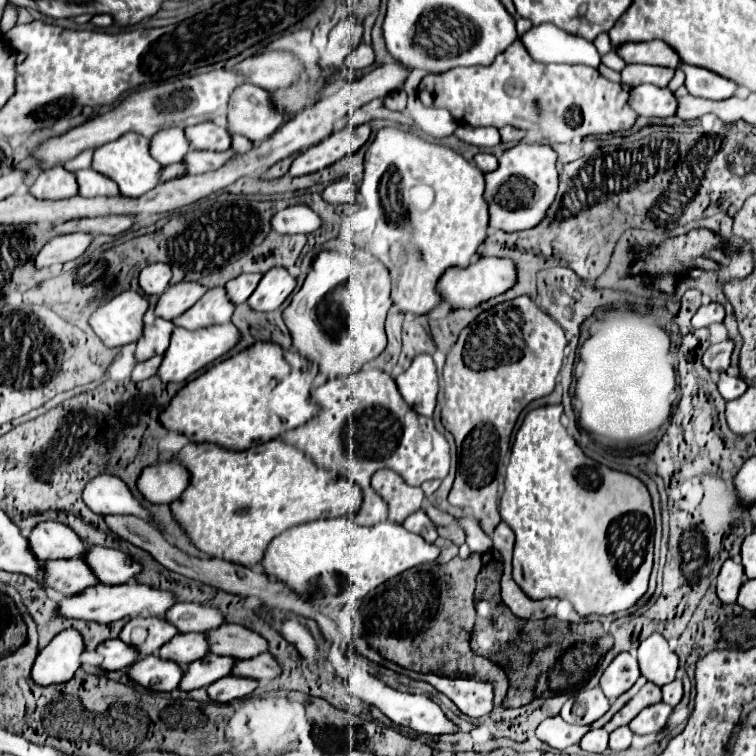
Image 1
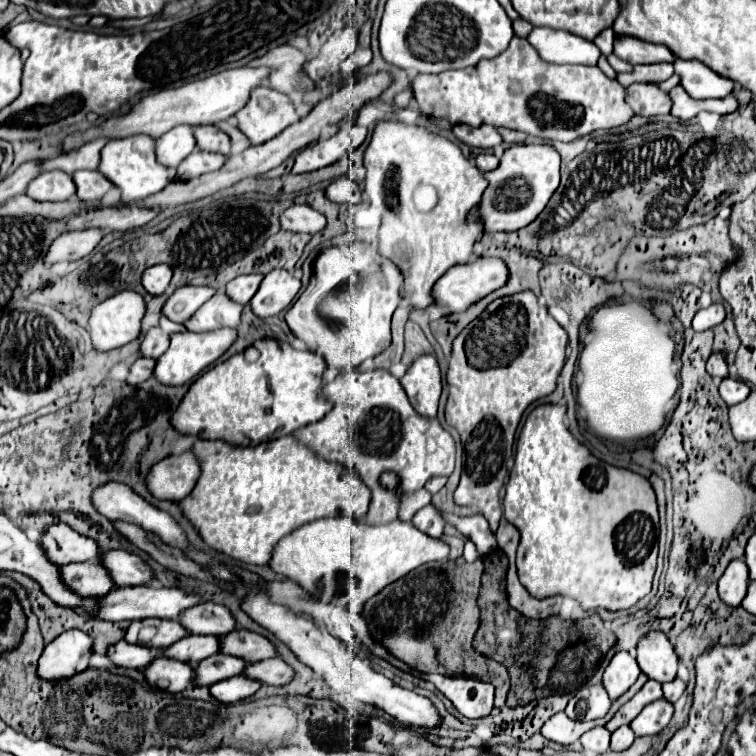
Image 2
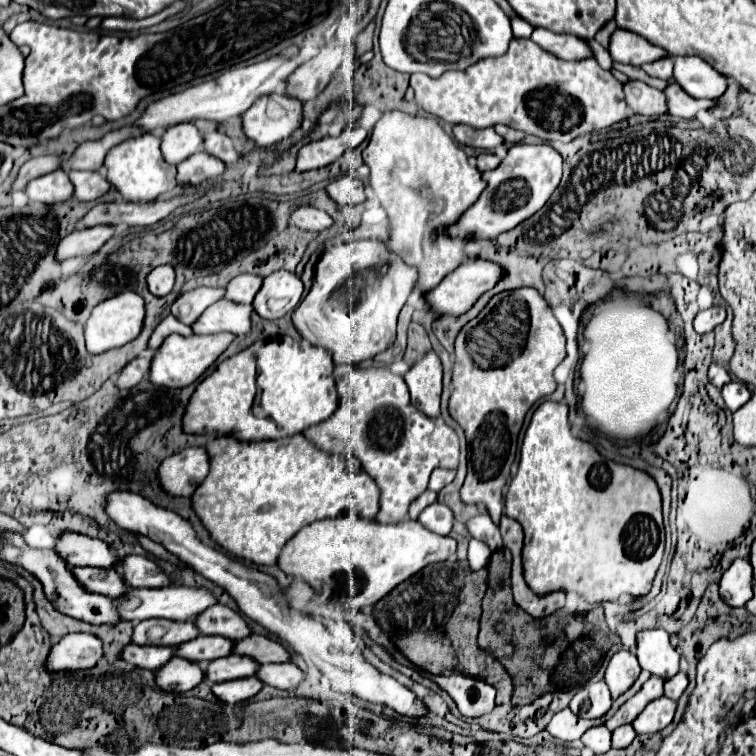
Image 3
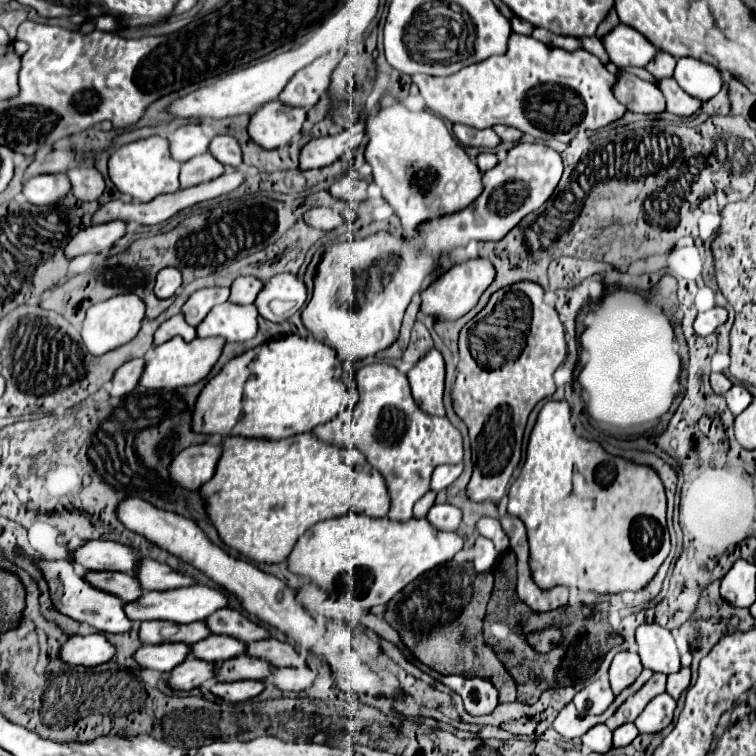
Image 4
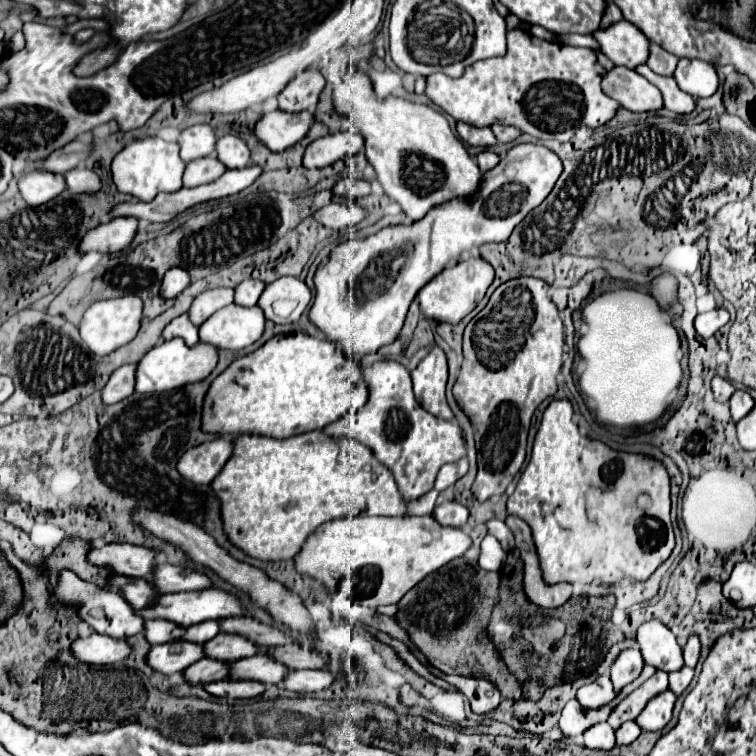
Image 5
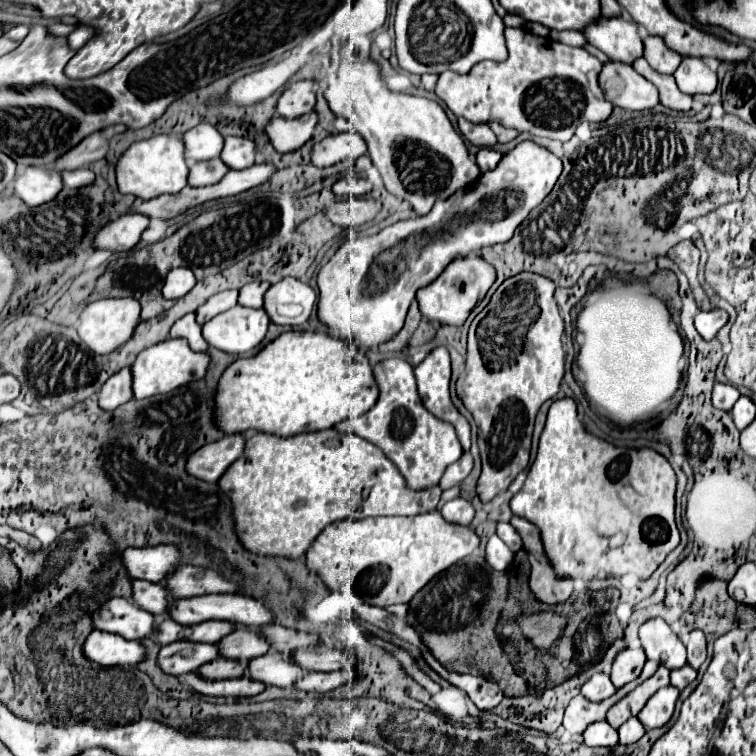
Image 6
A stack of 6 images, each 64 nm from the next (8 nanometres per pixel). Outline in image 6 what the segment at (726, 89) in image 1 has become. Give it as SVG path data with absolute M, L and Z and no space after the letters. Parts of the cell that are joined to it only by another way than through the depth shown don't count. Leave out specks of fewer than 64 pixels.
M682 58L678 70L674 72L676 84L682 92L694 94L712 94L716 90L716 72L704 64L700 58Z

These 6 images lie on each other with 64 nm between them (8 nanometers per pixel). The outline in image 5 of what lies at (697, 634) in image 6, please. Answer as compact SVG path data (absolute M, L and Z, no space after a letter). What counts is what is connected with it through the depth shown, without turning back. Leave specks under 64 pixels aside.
M690 636L688 644L684 648L684 666L694 668L696 662L698 662L698 656L700 656L700 642L698 642L696 636Z

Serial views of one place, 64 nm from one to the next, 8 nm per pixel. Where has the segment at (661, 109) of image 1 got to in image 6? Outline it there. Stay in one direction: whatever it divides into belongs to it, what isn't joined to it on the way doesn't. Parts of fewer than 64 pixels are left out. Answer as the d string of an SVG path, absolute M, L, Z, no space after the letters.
M620 62L604 64L600 72L600 88L614 106L626 110L642 112L654 108L660 102L658 90L632 66Z

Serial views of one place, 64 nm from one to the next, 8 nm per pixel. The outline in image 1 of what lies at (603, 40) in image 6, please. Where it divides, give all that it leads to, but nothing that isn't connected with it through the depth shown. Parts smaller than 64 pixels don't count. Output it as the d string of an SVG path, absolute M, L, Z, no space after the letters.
M662 40L628 42L620 46L616 52L626 64L640 62L640 64L652 64L652 66L666 66L666 68L676 68L680 64L680 56L676 54L676 50Z

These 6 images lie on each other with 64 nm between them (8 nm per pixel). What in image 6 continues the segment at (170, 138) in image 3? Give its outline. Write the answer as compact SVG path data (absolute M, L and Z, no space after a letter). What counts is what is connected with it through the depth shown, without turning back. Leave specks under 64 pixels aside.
M198 124L188 132L184 132L182 140L184 140L184 158L190 164L218 158L224 138L212 124Z

